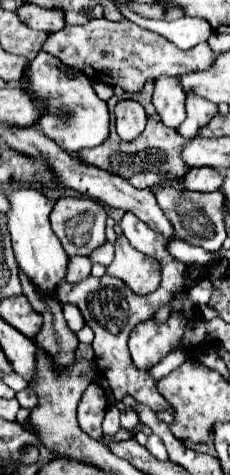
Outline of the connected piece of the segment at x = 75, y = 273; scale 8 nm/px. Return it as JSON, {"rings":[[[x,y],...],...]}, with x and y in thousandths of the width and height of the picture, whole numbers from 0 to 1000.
{"rings":[[[304,541],[304,587],[313,596],[357,592],[391,575],[391,545],[383,541]]]}

